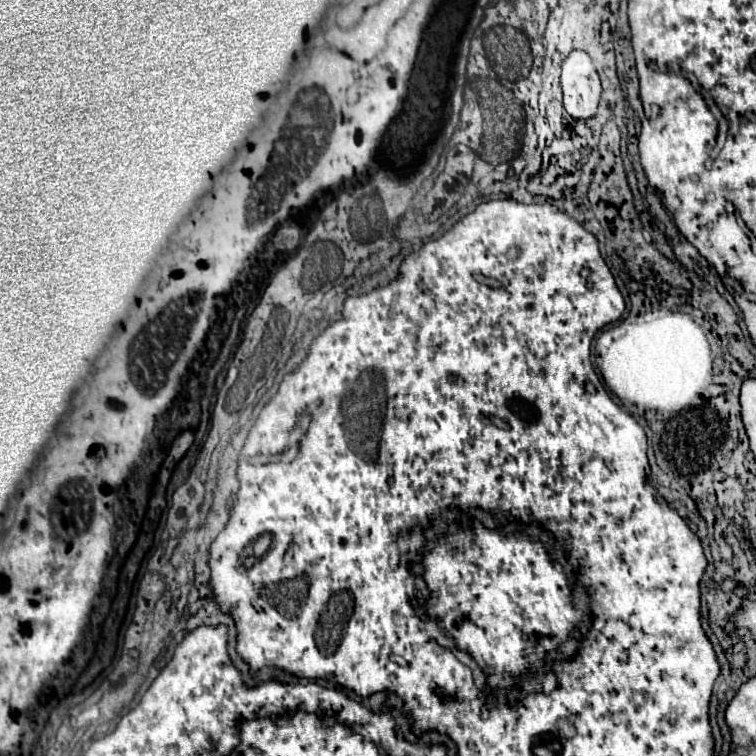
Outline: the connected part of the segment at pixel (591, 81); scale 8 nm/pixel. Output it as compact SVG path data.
M570 52L570 56L562 64L560 84L564 92L564 108L574 122L596 116L602 86L592 58L586 52Z

